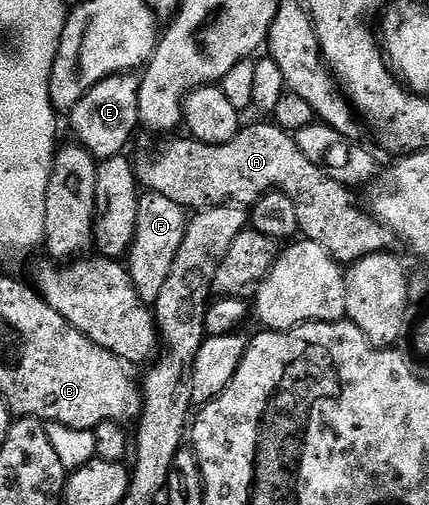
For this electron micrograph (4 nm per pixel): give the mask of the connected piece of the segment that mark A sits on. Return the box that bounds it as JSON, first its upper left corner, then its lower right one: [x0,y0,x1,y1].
[136,120,396,264]

